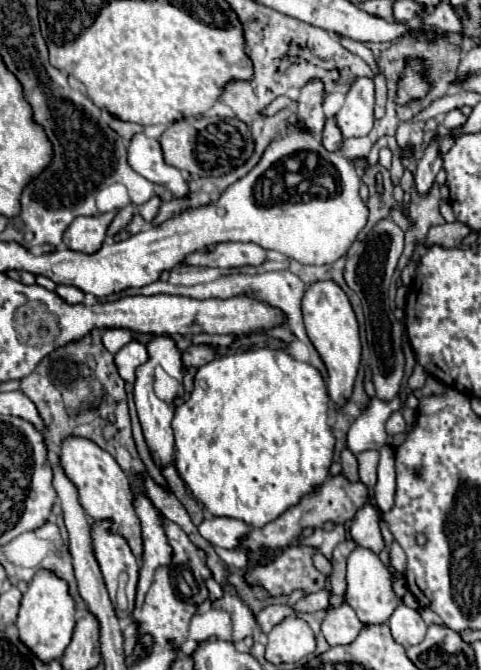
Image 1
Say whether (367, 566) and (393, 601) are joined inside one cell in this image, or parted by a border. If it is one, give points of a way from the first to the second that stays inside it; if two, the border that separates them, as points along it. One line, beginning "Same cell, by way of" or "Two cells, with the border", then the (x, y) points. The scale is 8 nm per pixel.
Same cell, by way of (381, 584)

